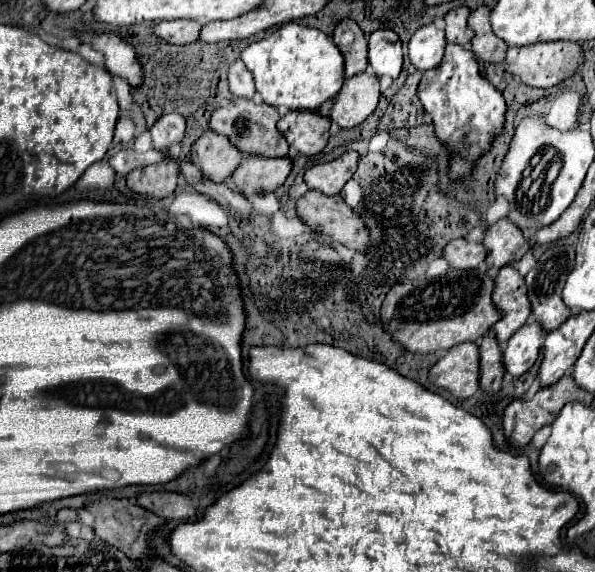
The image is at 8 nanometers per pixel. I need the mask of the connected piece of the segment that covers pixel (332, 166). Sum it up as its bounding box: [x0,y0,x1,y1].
[305,151,359,195]

